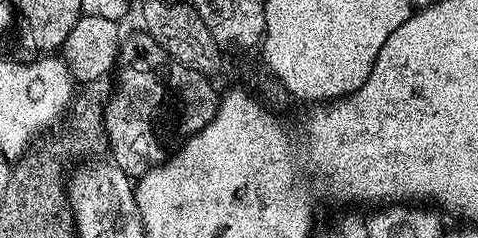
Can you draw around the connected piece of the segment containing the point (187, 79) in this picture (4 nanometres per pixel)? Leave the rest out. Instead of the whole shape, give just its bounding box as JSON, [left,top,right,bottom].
[105,30,219,178]

